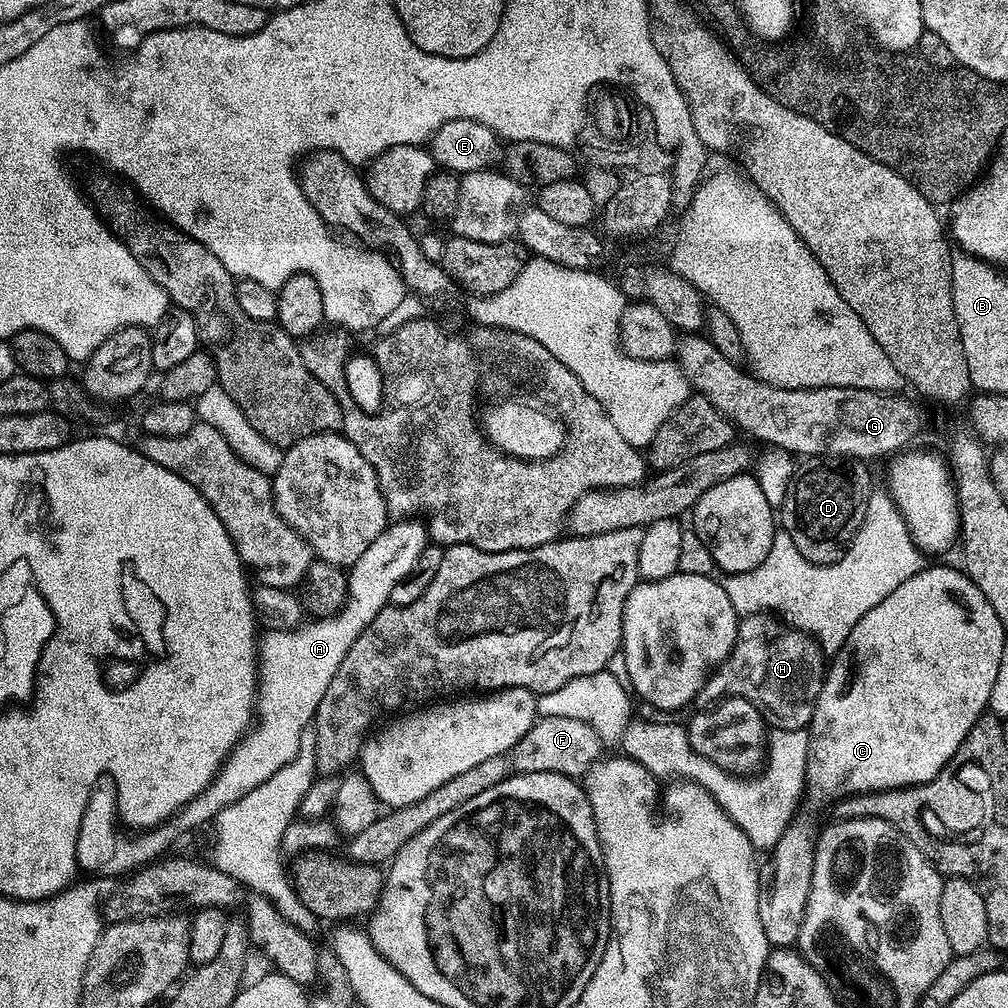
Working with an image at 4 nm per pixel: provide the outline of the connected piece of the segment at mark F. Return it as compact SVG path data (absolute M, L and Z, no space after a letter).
M540 716L536 723L516 743L510 755L517 773L549 772L573 778L583 778L602 759L602 741L596 729L578 718L550 718Z

